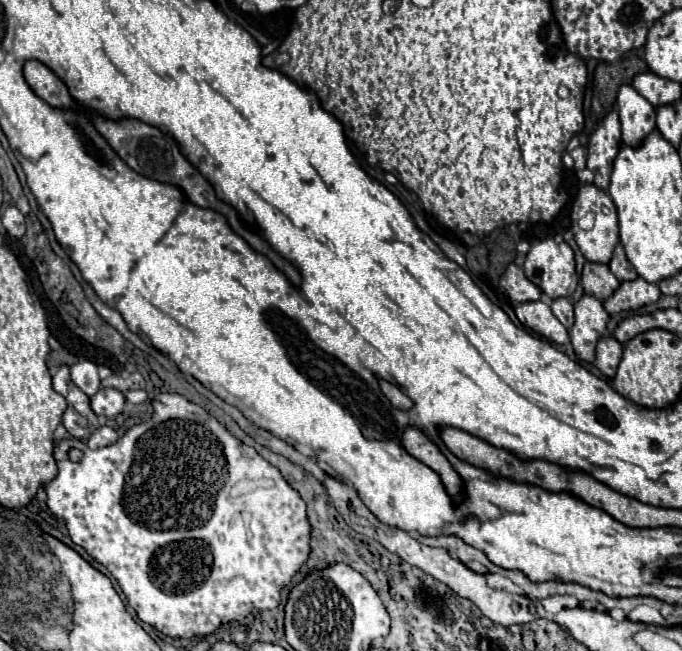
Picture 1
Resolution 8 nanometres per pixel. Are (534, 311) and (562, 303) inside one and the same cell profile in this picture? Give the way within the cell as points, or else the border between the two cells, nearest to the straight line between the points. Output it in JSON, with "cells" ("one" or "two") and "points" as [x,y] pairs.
{"cells":"two","points":[[548,300],[551,309],[554,311],[556,315],[556,318],[559,318],[559,321],[563,323],[563,325],[567,327],[567,329],[569,329]]}

